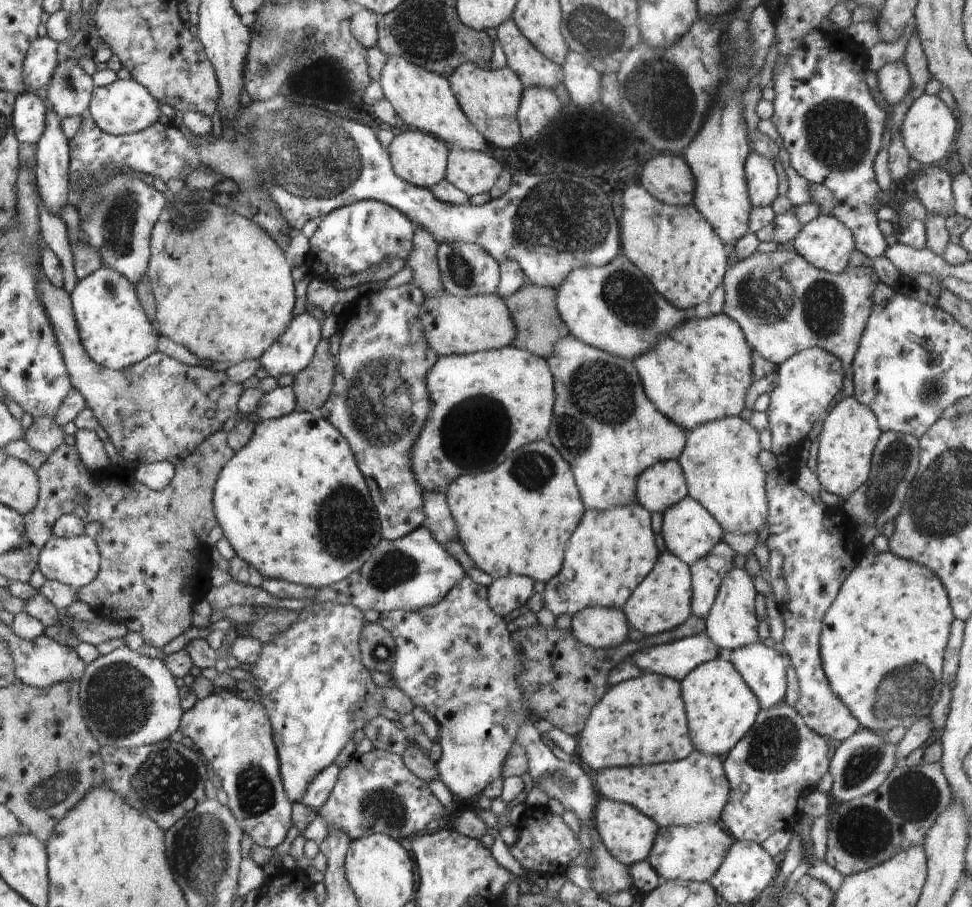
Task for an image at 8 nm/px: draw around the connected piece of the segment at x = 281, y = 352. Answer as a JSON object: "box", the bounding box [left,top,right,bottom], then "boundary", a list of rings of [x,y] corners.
{"box":[261,310,322,377],"boundary":[[[305,310],[292,318],[286,331],[264,352],[261,366],[270,377],[298,374],[312,361],[322,338],[318,319]]]}

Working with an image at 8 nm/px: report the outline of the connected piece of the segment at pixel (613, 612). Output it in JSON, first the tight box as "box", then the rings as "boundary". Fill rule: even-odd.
{"box":[571,606,629,649],"boundary":[[[592,606],[571,618],[572,634],[578,642],[594,649],[613,648],[629,640],[622,609]]]}

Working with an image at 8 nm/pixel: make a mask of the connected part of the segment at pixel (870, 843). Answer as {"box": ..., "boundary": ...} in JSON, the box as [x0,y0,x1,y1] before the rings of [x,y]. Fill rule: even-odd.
{"box":[825,761,949,877],"boundary":[[[922,761],[918,766],[907,766],[904,762],[898,762],[880,788],[876,788],[867,796],[832,807],[825,862],[846,877],[875,868],[890,860],[900,850],[906,850],[908,846],[923,846],[930,826],[946,810],[949,802],[948,778],[940,762],[926,764]]]}

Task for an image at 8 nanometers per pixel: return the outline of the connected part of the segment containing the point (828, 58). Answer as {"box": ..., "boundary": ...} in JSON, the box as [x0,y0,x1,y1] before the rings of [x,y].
{"box":[770,29,888,261],"boundary":[[[819,29],[810,30],[790,56],[782,56],[774,65],[771,85],[776,96],[770,120],[788,151],[792,168],[810,183],[826,186],[834,194],[836,202],[832,215],[852,232],[855,248],[875,261],[888,249],[885,237],[878,228],[877,212],[882,198],[874,171],[876,156],[883,148],[882,137],[888,112],[876,104],[867,85],[867,56],[866,50],[845,33],[826,34]]]}

